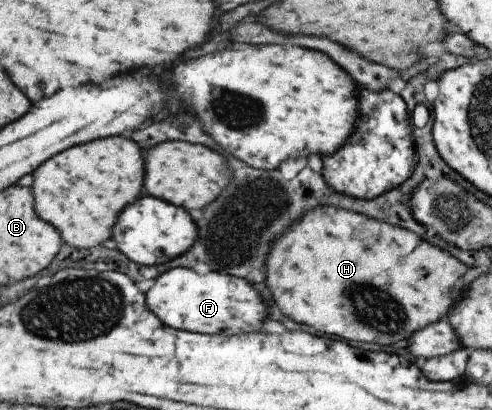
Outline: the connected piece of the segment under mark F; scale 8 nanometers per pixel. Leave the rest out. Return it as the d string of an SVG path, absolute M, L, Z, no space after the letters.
M171 268L154 280L152 287L144 293L146 308L166 326L190 332L208 332L208 334L240 334L260 330L260 322L266 318L266 308L252 286L242 278L224 275L215 271L199 275L189 268Z

